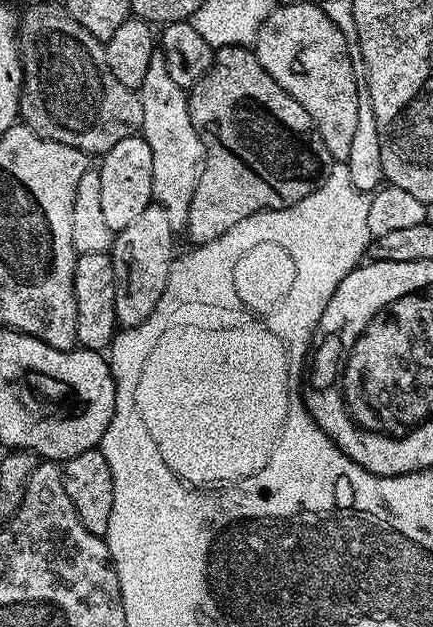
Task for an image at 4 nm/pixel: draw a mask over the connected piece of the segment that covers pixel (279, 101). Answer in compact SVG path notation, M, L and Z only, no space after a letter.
M242 45L215 49L209 71L205 71L188 92L187 110L205 151L201 183L197 183L197 191L193 191L185 226L192 246L213 243L213 239L225 235L229 227L237 227L237 223L249 219L249 215L265 209L284 209L305 199L325 180L333 164L329 151L325 151L325 143L321 143L321 135L317 135L313 119L309 119L309 111L261 67L250 48Z

